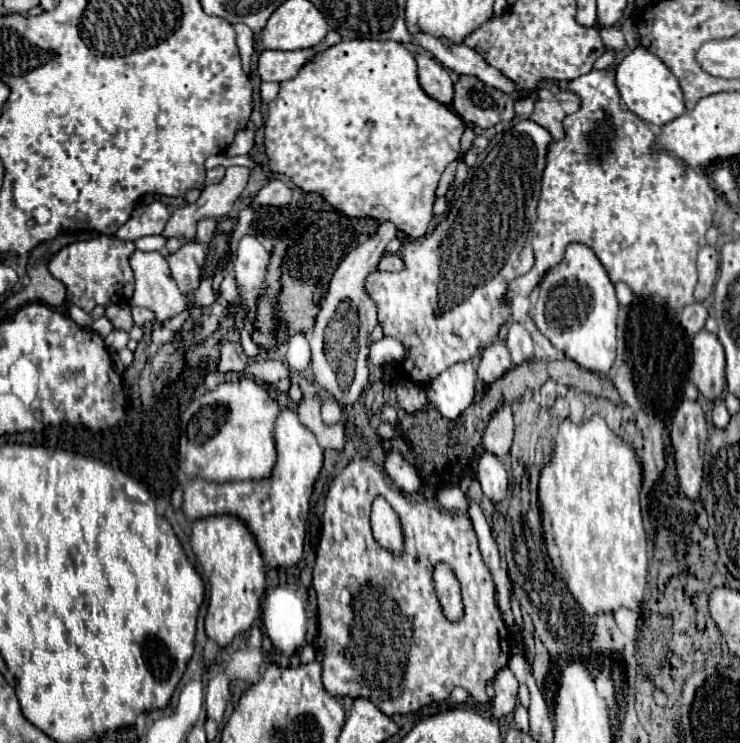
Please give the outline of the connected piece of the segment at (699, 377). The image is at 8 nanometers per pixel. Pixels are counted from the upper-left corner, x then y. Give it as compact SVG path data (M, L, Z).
M702 329L692 339L692 365L688 377L706 399L720 397L724 389L724 365L724 349L718 337Z

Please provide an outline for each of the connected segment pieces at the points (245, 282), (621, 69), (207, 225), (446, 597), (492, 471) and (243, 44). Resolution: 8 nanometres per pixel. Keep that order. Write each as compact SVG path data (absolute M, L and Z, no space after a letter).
M244 235L240 239L234 275L238 281L242 305L246 307L250 319L256 315L256 297L262 293L268 259L270 259L268 251L252 235Z
M644 47L634 49L616 67L616 87L626 107L652 125L664 125L684 113L684 95L678 85L678 79L658 57L654 57Z
M200 219L200 221L198 221L196 239L198 239L202 245L208 245L208 241L210 241L212 235L214 235L214 229L216 229L216 221L214 221L214 219Z
M436 565L434 571L434 587L436 595L440 599L442 611L450 621L458 621L462 617L462 597L460 597L460 587L454 577L454 573L446 565Z
M484 453L480 457L476 477L478 477L480 485L482 485L484 495L490 501L494 501L494 503L504 501L504 497L508 493L508 473L506 473L502 461L496 455Z
M234 23L234 31L236 31L236 45L240 49L240 57L242 57L242 65L248 71L250 67L250 59L254 55L254 37L252 37L252 29L246 27L244 23Z

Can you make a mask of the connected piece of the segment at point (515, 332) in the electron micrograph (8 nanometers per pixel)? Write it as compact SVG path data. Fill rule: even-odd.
M520 323L510 325L506 345L508 345L508 351L510 351L514 365L532 359L532 337Z

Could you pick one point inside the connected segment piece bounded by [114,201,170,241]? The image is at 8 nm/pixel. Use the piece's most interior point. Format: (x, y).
(151, 219)

